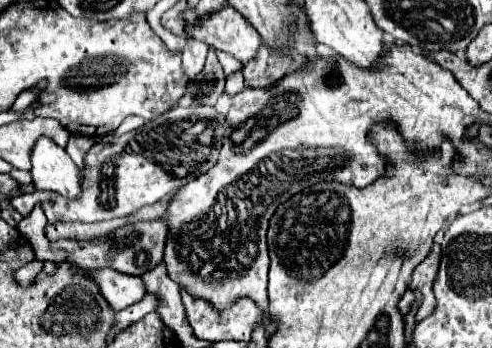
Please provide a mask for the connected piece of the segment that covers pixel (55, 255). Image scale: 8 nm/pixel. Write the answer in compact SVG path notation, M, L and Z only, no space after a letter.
M37 204L31 214L27 214L19 224L17 230L21 230L27 238L29 244L35 250L37 260L51 260L51 262L77 262L77 266L85 270L99 270L99 268L113 268L123 274L133 274L141 276L151 266L157 266L163 258L163 242L165 242L165 224L161 220L151 220L151 222L135 222L129 226L123 226L115 234L109 234L109 238L95 238L89 242L73 242L73 240L61 240L61 242L49 242L44 234L47 218L43 211L43 206Z

